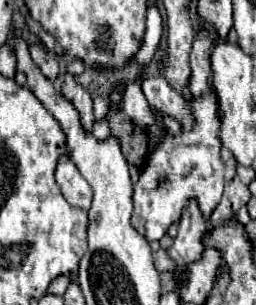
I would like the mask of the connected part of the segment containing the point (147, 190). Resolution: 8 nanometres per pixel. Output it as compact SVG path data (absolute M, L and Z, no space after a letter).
M214 87L190 103L194 125L190 131L166 137L162 145L148 155L146 167L140 171L140 179L134 185L134 213L132 227L146 235L146 241L162 239L170 223L178 223L184 207L194 199L208 221L214 207L221 200L224 190L224 163L220 159L220 105Z

